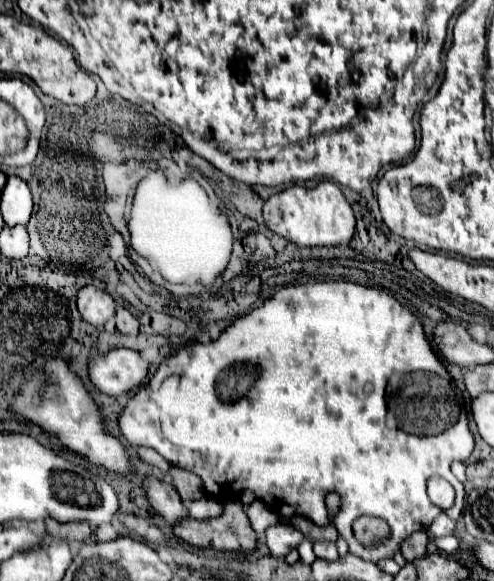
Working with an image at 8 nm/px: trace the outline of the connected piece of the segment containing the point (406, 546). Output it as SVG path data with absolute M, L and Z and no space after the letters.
M415 531L401 543L401 553L407 561L413 561L417 557L423 557L427 553L427 533L425 531Z

